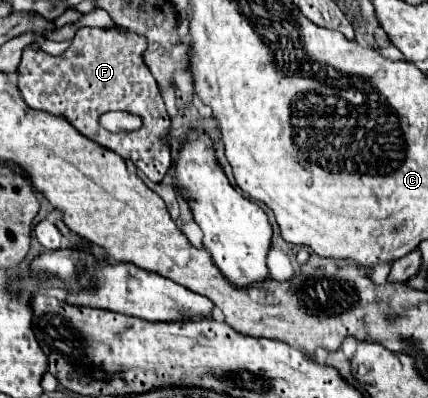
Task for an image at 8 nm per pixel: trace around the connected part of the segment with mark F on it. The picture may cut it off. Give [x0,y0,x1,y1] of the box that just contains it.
[18,27,170,183]

